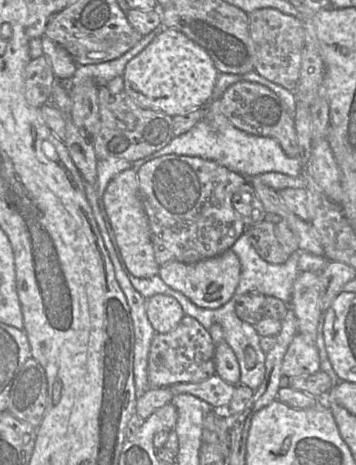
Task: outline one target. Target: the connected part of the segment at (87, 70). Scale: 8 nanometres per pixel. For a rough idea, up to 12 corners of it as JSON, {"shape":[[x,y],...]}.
{"shape":[[161,25],[119,58],[77,66],[69,87],[93,80],[98,87],[122,76],[126,64],[161,33]]}

